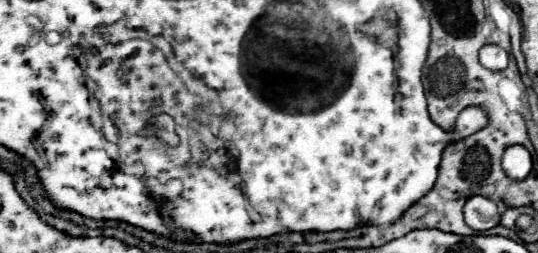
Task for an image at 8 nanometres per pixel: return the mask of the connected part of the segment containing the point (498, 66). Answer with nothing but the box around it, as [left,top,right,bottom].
[478,43,508,71]

